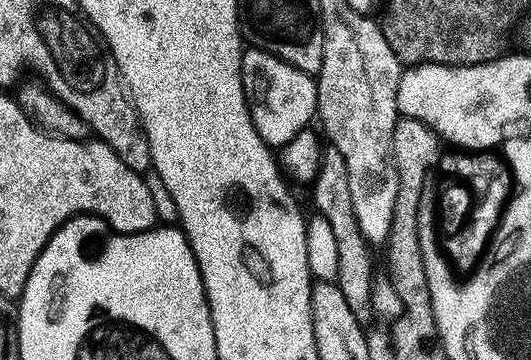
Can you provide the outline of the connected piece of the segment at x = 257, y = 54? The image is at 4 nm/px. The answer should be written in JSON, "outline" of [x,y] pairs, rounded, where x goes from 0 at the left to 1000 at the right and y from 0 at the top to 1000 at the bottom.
{"outline":[[[473,128],[458,147],[458,250],[465,261],[476,350],[484,350],[484,372],[492,372],[512,414],[531,414],[563,364],[576,358],[595,319],[599,250],[588,203],[559,194],[492,133]]]}

